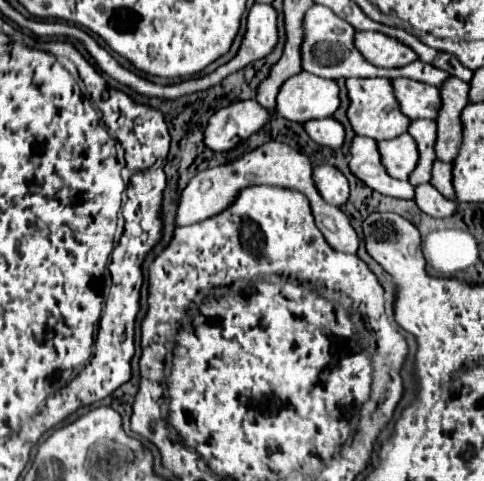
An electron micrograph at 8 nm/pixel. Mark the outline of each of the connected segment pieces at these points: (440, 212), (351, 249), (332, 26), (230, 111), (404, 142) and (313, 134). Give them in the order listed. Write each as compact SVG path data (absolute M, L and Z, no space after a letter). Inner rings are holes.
M423 183L423 185L417 185L415 187L415 203L417 207L431 215L431 217L449 217L455 213L455 207L457 203L443 197L435 187L431 187L429 183Z
M279 141L263 143L261 147L245 153L243 157L239 157L235 161L229 161L225 165L211 167L211 169L205 169L201 173L197 173L179 195L177 213L175 213L175 225L179 225L179 227L181 225L191 225L191 223L203 221L203 219L207 219L211 215L217 215L219 211L227 209L231 201L235 201L237 191L243 189L243 187L249 187L249 185L277 185L277 187L297 189L309 199L313 217L317 221L317 229L323 233L327 243L331 243L333 249L343 251L343 253L357 253L360 240L357 237L357 233L355 233L355 229L351 227L349 219L341 213L339 207L329 205L329 203L323 201L323 197L319 195L319 191L313 185L311 169L313 169L311 161L303 153L291 149L289 145L279 143ZM323 217L331 217L333 225L325 225Z
M311 5L303 17L303 41L301 41L303 71L313 73L323 79L349 79L349 77L397 79L397 77L407 77L407 79L415 79L415 81L427 83L427 85L435 85L435 87L439 87L439 83L443 83L449 77L449 75L443 75L443 71L439 71L435 67L427 67L427 63L419 63L419 61L397 67L397 69L379 69L371 63L367 63L363 59L363 55L359 55L359 51L355 51L353 35L355 35L355 29L351 25L343 23L343 19L339 19L333 11L327 11L327 7Z
M255 99L231 103L211 115L203 143L211 151L229 151L243 139L249 139L249 135L259 131L267 121L267 109L263 109Z
M403 133L395 139L379 141L377 149L381 155L381 163L385 165L391 177L409 179L409 173L415 169L415 163L417 163L415 141L411 139L411 135Z
M325 117L325 119L313 119L303 123L303 129L307 131L307 135L325 147L331 149L341 149L343 141L345 141L345 131L343 125L339 121L335 121L333 117Z

